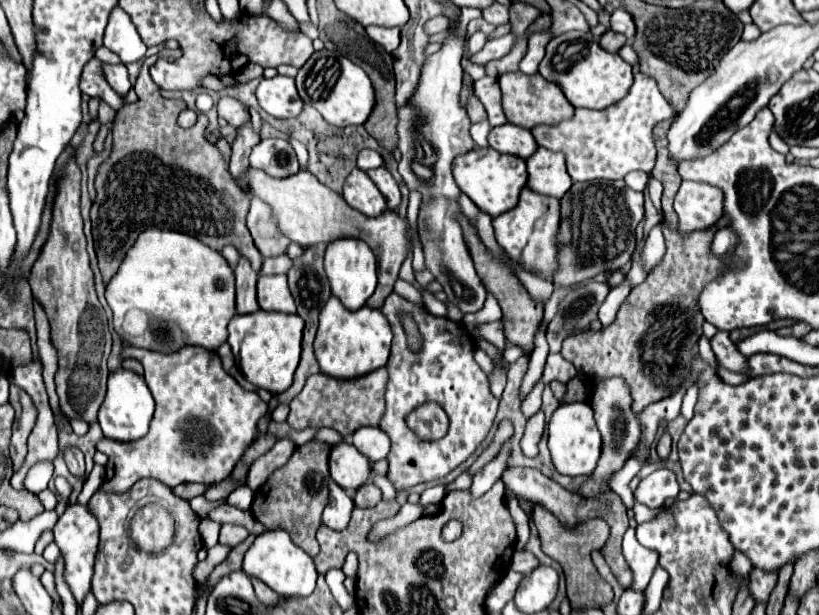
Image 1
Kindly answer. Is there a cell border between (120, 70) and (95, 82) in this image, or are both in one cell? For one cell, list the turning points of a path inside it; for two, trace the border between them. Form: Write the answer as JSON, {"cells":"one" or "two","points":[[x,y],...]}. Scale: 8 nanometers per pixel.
{"cells":"two","points":[[103,63],[102,70],[108,84],[118,94],[125,97]]}

